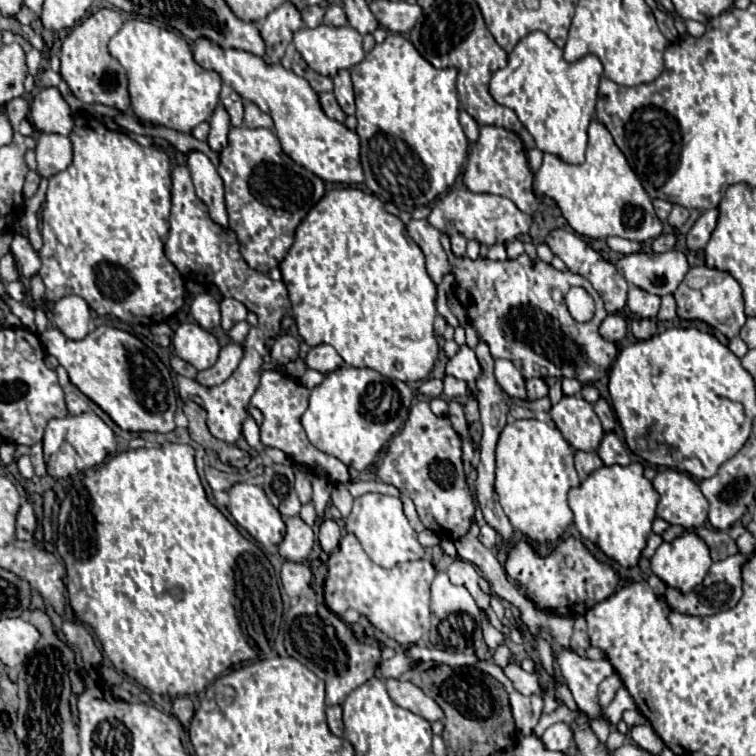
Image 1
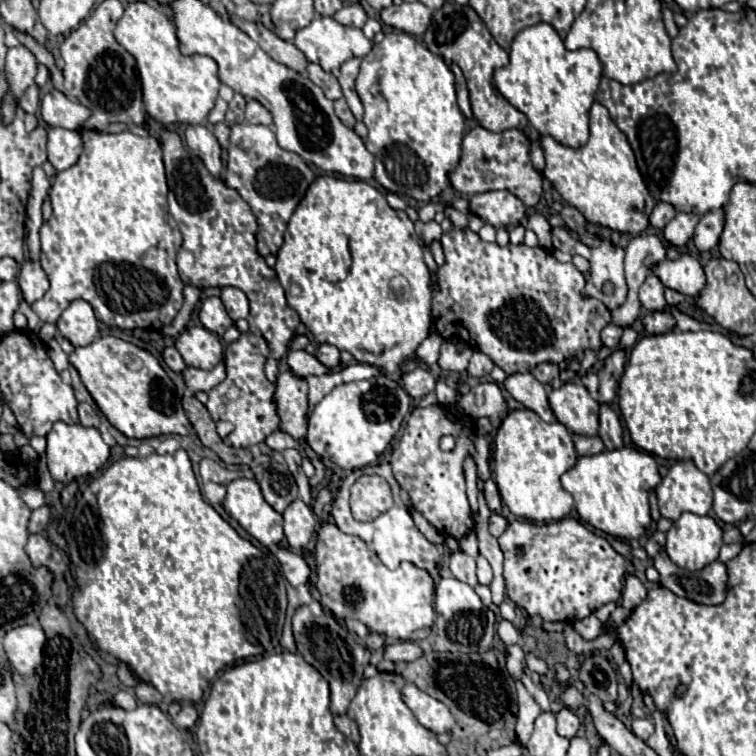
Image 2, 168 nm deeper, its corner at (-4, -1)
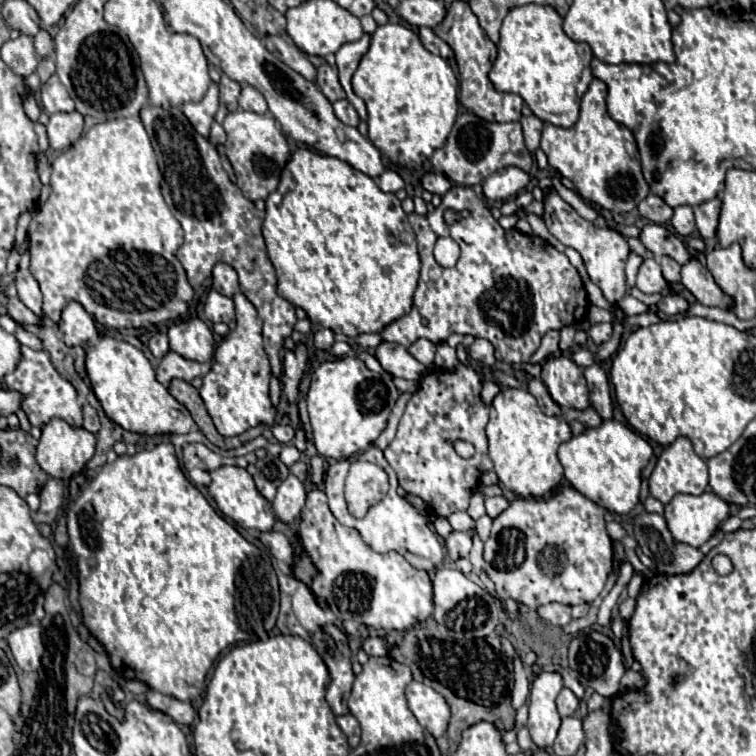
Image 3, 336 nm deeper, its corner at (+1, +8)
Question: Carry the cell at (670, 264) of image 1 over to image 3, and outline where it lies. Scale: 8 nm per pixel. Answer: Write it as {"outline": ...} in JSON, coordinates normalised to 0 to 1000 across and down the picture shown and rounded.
{"outline":[[[919,339],[901,352],[901,373],[922,394],[922,399],[933,405],[962,407],[967,402],[967,394],[954,386],[938,357]]]}

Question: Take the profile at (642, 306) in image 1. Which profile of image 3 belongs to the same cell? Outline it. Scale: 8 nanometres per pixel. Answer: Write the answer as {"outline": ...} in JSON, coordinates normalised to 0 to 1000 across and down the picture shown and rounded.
{"outline":[[[864,341],[851,344],[845,362],[843,362],[843,381],[853,389],[866,389],[874,386],[882,378],[880,368],[874,365],[874,354]]]}

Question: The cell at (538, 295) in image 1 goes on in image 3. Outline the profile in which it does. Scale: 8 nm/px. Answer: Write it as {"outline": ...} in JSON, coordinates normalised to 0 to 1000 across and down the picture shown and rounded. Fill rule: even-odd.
{"outline":[[[597,246],[597,251],[586,259],[586,267],[581,275],[575,275],[565,286],[552,286],[546,280],[541,286],[541,294],[552,310],[554,339],[557,339],[557,368],[554,368],[554,381],[549,386],[544,415],[533,418],[533,423],[525,423],[522,429],[515,429],[507,437],[507,447],[512,452],[522,452],[538,460],[549,450],[565,447],[581,455],[581,452],[589,452],[599,439],[604,439],[612,444],[623,442],[628,447],[647,450],[655,460],[655,474],[660,479],[671,479],[671,481],[700,479],[702,468],[713,460],[716,447],[726,437],[742,437],[747,431],[761,429],[776,415],[782,405],[769,365],[763,362],[763,357],[755,352],[753,341],[745,333],[734,331],[726,320],[721,320],[713,312],[697,312],[687,307],[684,302],[665,304],[660,294],[649,286],[647,275],[642,275],[642,270],[628,259],[623,249]],[[589,278],[602,278],[602,280],[620,278],[623,280],[618,288],[610,288],[594,299],[594,312],[610,325],[610,339],[599,354],[586,354],[573,341],[573,325],[578,315],[591,310],[591,299],[586,288]]]}

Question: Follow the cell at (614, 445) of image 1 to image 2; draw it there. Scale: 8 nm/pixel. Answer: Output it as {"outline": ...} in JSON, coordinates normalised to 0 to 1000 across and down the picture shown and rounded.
{"outline":[[[794,533],[794,567],[791,575],[796,578],[802,594],[823,591],[823,562],[812,541],[802,533]]]}

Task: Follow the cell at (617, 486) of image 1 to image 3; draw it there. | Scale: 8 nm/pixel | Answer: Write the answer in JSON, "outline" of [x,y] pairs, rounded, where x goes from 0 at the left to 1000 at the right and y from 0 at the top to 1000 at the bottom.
{"outline":[[[800,556],[792,566],[779,566],[739,590],[739,611],[753,640],[766,653],[811,680],[832,680],[843,669],[848,624],[858,614],[861,603],[864,595],[858,585],[813,556]]]}

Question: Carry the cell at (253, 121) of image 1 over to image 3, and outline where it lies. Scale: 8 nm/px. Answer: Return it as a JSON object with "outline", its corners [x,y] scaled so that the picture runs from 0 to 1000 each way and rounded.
{"outline":[[[321,114],[319,127],[316,127],[316,143],[319,146],[332,146],[332,148],[340,148],[340,151],[351,151],[353,148],[353,135],[337,116]]]}

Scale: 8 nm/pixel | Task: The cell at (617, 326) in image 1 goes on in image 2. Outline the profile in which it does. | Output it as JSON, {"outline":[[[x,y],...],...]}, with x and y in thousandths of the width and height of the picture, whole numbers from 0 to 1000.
{"outline":[[[804,427],[799,435],[796,435],[796,456],[799,459],[804,459],[804,462],[812,462],[812,459],[817,459],[817,454],[820,454],[820,446],[823,446],[823,435],[820,433],[815,433],[815,430],[810,430],[810,427]]]}

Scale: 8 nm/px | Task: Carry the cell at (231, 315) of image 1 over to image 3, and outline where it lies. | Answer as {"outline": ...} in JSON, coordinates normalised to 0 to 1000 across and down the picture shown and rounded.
{"outline":[[[295,347],[287,349],[282,354],[282,381],[290,389],[306,394],[308,389],[313,389],[319,384],[316,381],[316,370],[313,370],[313,360],[303,349],[295,349]]]}

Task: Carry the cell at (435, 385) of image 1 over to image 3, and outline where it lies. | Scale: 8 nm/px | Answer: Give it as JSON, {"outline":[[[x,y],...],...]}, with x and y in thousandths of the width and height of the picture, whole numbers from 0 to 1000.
{"outline":[[[501,455],[499,458],[499,466],[496,466],[496,474],[504,479],[507,489],[517,492],[520,497],[525,500],[536,500],[536,503],[546,503],[546,505],[554,505],[565,489],[557,479],[552,479],[536,458],[530,455]]]}

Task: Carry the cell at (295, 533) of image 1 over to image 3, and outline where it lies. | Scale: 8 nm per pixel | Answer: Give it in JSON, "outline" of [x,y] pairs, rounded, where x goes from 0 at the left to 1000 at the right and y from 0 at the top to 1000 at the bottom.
{"outline":[[[388,627],[366,646],[366,656],[361,661],[361,675],[364,683],[377,690],[377,693],[388,693],[401,669],[403,669],[403,659],[406,659],[406,646],[398,635],[393,635]]]}

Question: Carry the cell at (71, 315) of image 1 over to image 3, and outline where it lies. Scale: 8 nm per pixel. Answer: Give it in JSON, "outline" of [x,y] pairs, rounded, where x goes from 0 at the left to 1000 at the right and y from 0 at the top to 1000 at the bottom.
{"outline":[[[91,399],[83,407],[78,437],[83,439],[83,450],[89,458],[104,458],[128,444],[126,423],[112,413],[104,399]]]}

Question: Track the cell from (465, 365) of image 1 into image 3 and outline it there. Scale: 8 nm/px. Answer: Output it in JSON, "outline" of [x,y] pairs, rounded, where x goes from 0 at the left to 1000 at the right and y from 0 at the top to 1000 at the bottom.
{"outline":[[[628,447],[628,452],[626,452],[623,460],[620,460],[620,471],[623,471],[623,476],[639,479],[639,481],[644,481],[644,484],[652,484],[652,481],[655,481],[652,458],[649,458],[647,450],[639,450],[639,447]]]}

